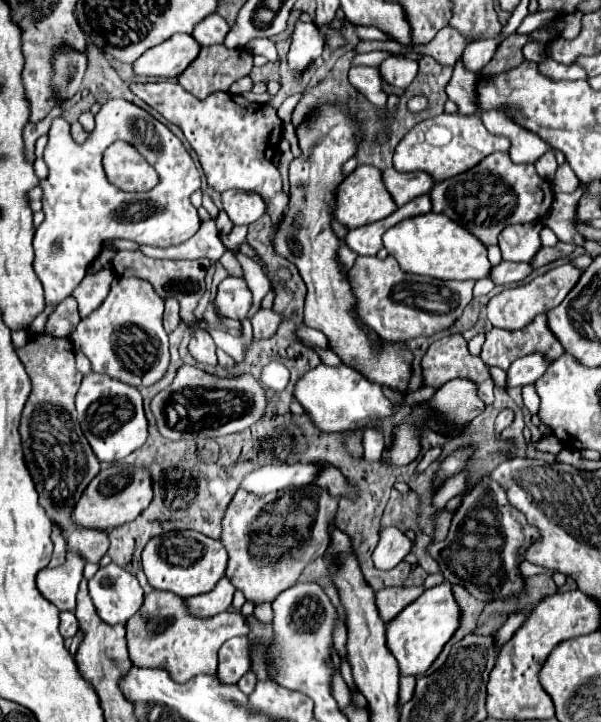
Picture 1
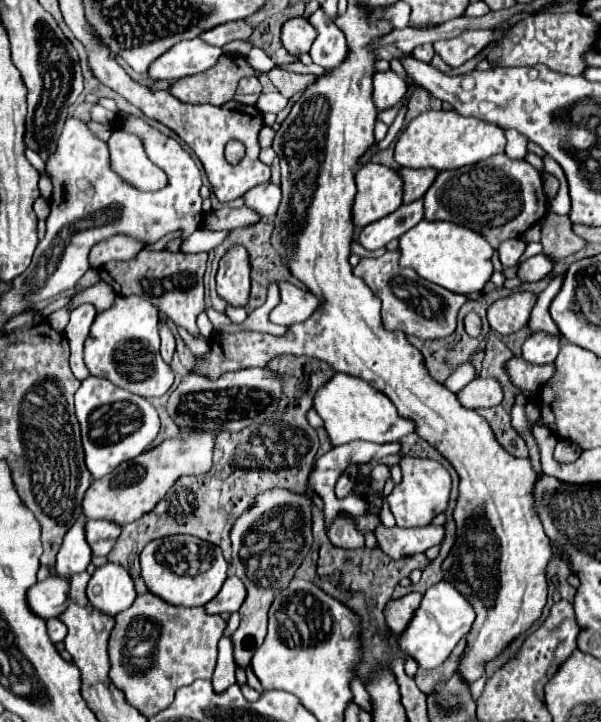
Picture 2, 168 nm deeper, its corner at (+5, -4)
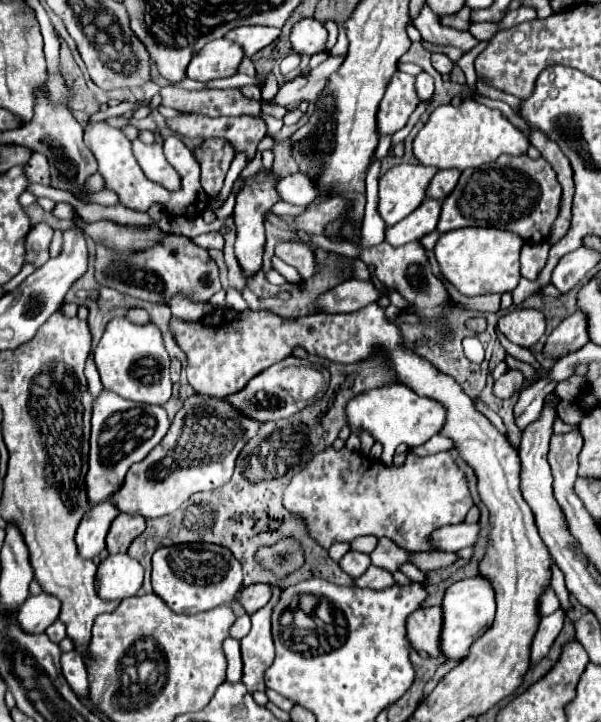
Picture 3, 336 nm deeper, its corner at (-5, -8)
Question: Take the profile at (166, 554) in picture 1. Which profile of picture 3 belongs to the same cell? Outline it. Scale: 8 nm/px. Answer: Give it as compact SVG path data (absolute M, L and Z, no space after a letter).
M182 543L182 545L162 547L152 555L152 589L176 613L208 611L218 605L230 603L236 597L236 593L242 589L242 565L226 547L214 543Z

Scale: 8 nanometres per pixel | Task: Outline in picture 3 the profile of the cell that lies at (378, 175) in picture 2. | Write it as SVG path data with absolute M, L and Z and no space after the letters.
M398 163L380 179L378 211L388 227L408 217L424 199L438 167Z

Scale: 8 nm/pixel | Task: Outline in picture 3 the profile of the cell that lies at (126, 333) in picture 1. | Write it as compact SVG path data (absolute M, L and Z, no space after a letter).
M112 319L94 351L94 363L104 389L118 393L124 399L164 405L172 395L172 381L168 375L170 357L164 349L160 329L154 323L134 325L128 319Z

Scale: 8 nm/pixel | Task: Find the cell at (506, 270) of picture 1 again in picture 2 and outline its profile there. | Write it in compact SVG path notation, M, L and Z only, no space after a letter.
M540 253L540 255L530 257L528 261L520 263L516 275L522 281L540 281L540 279L544 279L552 271L552 265L554 263L544 253Z

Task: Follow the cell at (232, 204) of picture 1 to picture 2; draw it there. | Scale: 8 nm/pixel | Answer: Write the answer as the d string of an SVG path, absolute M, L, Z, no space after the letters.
M264 183L258 187L252 187L250 191L246 191L246 195L242 195L244 205L250 207L252 211L256 211L260 217L268 219L276 215L276 209L280 205L282 193L280 187L274 183Z

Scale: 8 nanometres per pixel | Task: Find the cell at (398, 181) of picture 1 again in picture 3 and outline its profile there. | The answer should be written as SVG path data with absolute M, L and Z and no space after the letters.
M438 171L426 191L428 197L444 199L446 195L450 195L450 191L454 191L458 177L460 177L460 171Z

